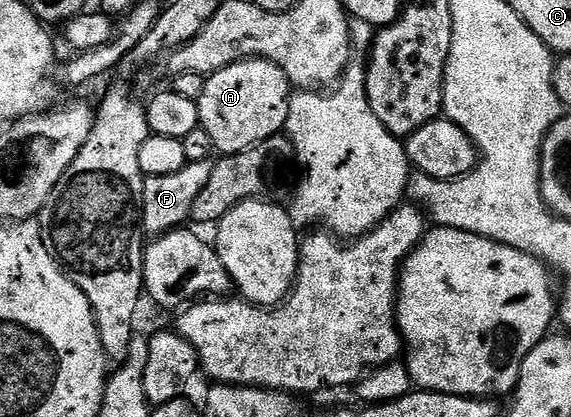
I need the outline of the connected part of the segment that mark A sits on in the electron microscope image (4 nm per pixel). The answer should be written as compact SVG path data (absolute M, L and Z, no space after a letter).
M248 58L206 78L204 92L196 100L198 120L212 136L219 155L235 154L285 131L291 93L290 82L276 64L264 58Z

